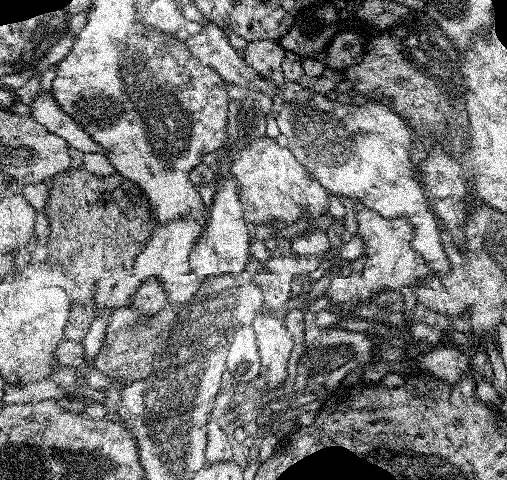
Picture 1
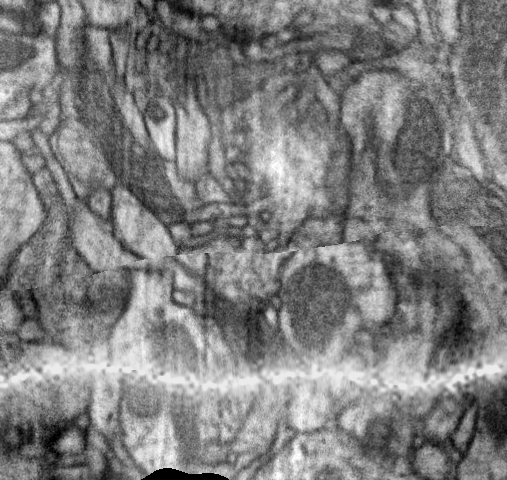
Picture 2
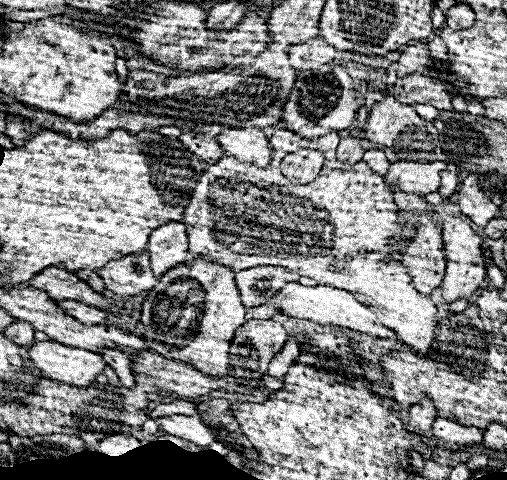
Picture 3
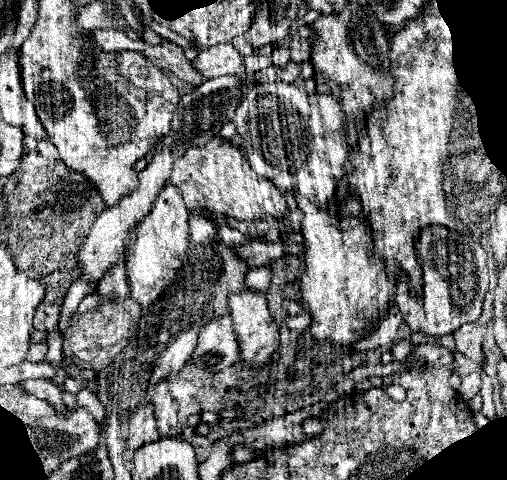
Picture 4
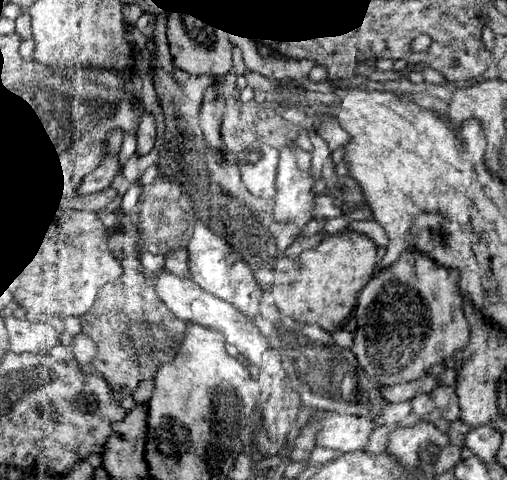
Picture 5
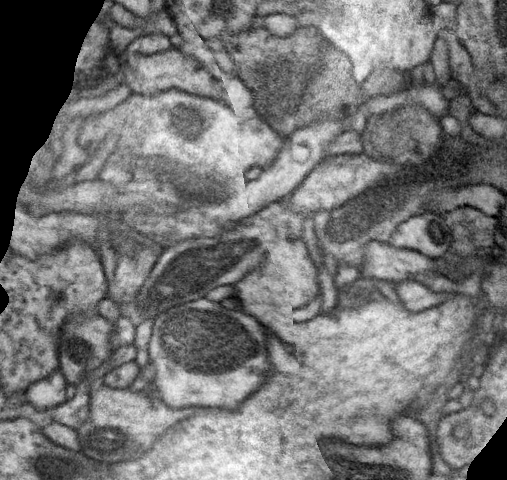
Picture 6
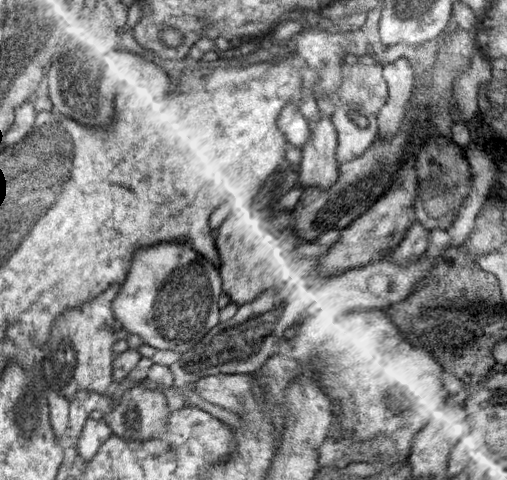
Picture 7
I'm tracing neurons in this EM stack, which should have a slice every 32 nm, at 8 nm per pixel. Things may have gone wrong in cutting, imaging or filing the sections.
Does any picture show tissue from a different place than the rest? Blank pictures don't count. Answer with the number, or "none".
3

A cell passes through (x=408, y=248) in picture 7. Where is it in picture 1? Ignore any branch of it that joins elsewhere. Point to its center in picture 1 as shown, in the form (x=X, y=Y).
(x=149, y=298)

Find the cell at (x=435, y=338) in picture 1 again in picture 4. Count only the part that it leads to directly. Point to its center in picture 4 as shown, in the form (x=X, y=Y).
(x=404, y=348)

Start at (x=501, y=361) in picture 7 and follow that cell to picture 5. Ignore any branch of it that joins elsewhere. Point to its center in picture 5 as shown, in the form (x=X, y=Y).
(x=84, y=347)

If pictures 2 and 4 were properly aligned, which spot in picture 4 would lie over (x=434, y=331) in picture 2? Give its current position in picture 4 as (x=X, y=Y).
(x=362, y=77)

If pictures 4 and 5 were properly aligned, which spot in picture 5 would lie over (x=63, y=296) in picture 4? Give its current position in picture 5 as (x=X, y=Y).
(x=135, y=260)

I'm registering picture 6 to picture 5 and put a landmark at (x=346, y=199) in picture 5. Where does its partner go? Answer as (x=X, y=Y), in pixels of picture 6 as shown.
(x=348, y=295)

